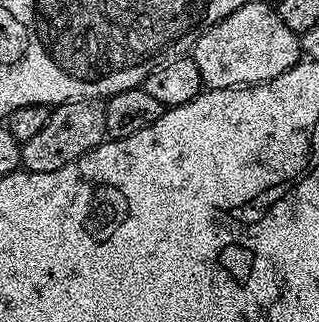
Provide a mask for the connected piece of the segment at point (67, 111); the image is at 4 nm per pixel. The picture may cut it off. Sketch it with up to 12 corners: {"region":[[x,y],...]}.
{"region":[[65,101],[21,142],[27,173],[60,171],[106,135],[106,101]]}

